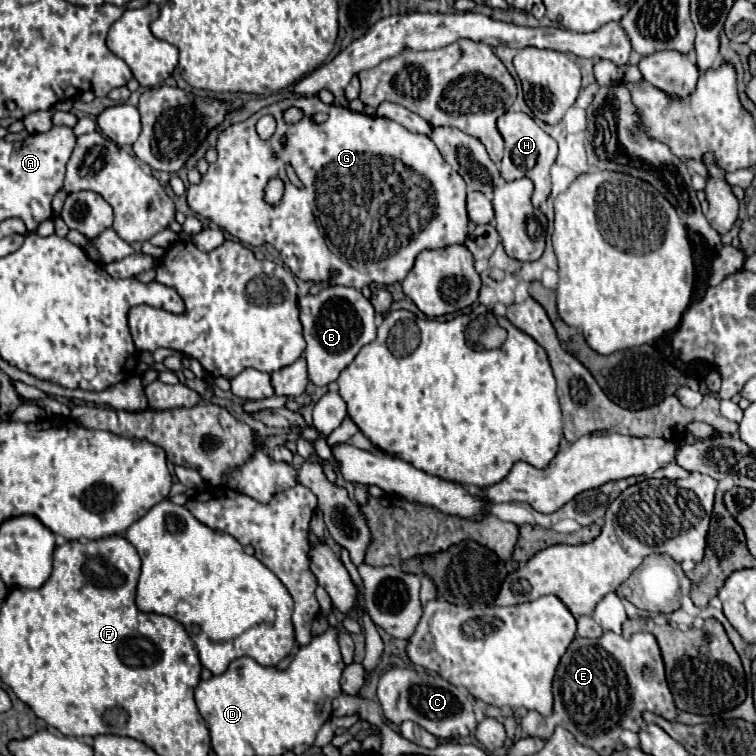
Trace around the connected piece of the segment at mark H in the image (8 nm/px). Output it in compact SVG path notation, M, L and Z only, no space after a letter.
M508 110L498 118L498 132L502 134L506 142L504 158L500 162L500 174L504 180L518 180L518 178L530 178L534 182L534 206L540 206L546 202L550 194L550 166L556 160L558 146L556 142L524 112L512 112Z

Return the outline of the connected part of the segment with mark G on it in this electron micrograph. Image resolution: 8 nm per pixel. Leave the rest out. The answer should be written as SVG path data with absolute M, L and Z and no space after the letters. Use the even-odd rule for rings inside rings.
M318 96L288 98L278 104L262 108L260 112L252 114L248 120L240 124L232 124L230 128L226 128L218 136L216 152L218 152L218 160L210 164L208 172L202 176L202 182L186 190L190 208L196 214L218 224L222 230L230 232L242 244L250 244L250 246L262 246L266 242L272 244L280 252L282 262L300 280L328 282L332 286L336 284L352 286L356 290L374 282L376 284L400 283L413 268L414 260L422 250L444 248L450 244L464 244L466 240L468 234L466 182L458 172L454 172L454 168L450 168L450 164L442 158L440 150L428 136L408 132L406 128L402 128L398 122L390 118L352 112L350 108L336 106L336 104L328 106L320 102ZM292 106L304 108L304 116L296 124L288 124L284 120L284 110ZM314 112L326 112L328 120L318 126L312 124L310 116ZM264 114L272 114L278 122L276 132L268 142L260 140L260 136L254 130L254 124ZM272 150L278 154L278 158L272 158ZM288 164L294 168L296 178L302 182L300 188L292 184L290 178L286 176ZM272 176L280 176L286 184L280 206L276 208L264 202L264 186ZM396 262L398 262L398 275L386 274L390 266Z

